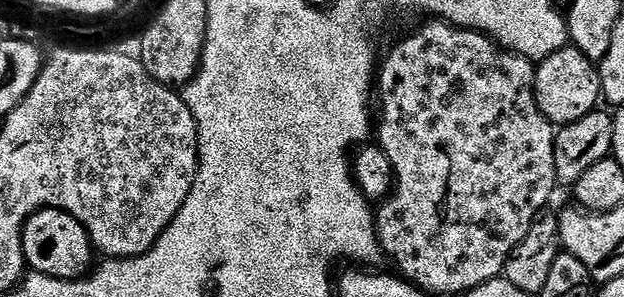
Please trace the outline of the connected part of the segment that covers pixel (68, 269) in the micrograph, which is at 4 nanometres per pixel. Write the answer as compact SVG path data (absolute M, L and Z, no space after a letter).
M41 209L23 226L23 260L30 268L32 265L35 273L62 281L78 281L92 272L94 257L97 253L82 221L63 209Z

